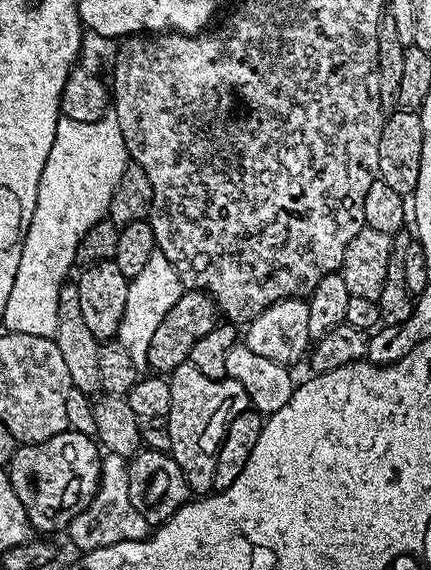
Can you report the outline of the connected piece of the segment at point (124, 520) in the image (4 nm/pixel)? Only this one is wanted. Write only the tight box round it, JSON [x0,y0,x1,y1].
[66,453,150,552]

